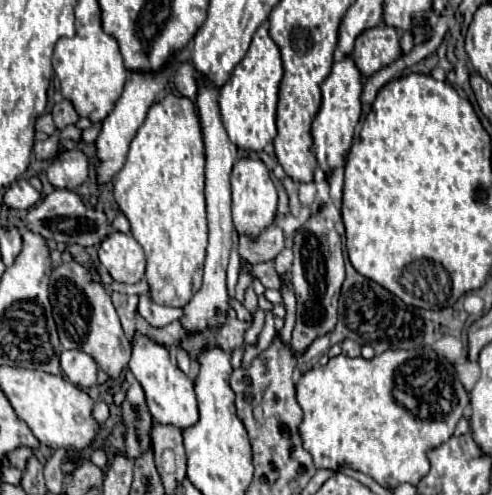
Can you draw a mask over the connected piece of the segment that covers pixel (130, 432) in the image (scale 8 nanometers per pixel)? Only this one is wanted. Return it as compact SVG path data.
M127 372L127 382L129 382L129 390L121 404L123 424L127 428L125 430L125 454L135 460L139 458L139 454L145 454L147 450L151 450L151 438L149 438L151 414L145 404L143 388L133 378L131 372Z

